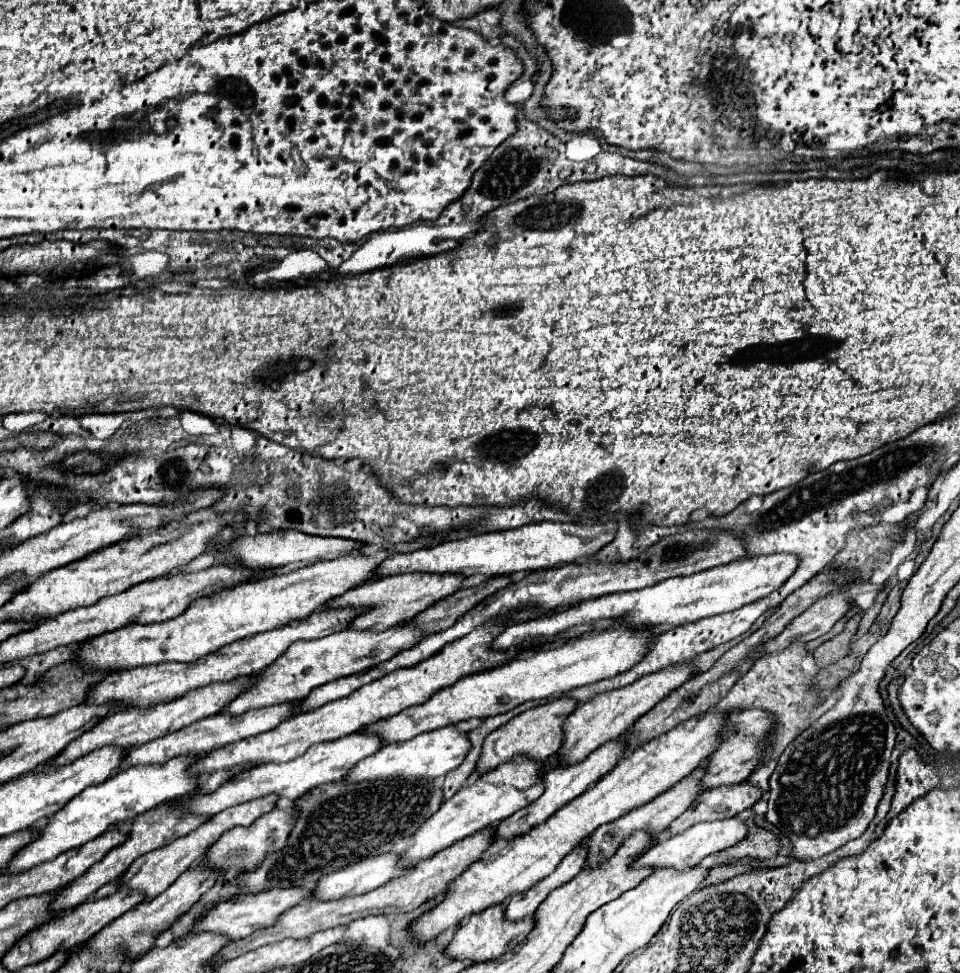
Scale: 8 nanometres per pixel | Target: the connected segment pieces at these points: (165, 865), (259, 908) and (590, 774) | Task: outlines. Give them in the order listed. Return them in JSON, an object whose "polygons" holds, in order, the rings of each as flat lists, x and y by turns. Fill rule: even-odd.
{"polygons":[[[265,796,265,798,257,798,257,800,251,800,251,802,245,802,245,804,239,804,239,806,233,806,233,808,227,808,223,812,219,812,217,816,213,816,209,822,205,822,203,826,199,826,197,830,193,830,191,834,183,836,183,838,177,838,173,840,171,844,159,848,159,850,153,850,149,854,143,854,141,858,137,858,129,872,123,876,123,886,125,888,131,888,131,890,139,890,143,892,149,900,159,896,163,890,167,890,193,862,201,860,201,856,205,856,205,848,209,848,209,844,213,844,213,840,217,840,217,836,221,836,221,832,227,832,229,828,235,828,235,826,249,826,253,824,253,820,261,818,261,814,267,814,275,808,277,804,277,798,279,796]],[[273,888,273,890,265,890,259,894,245,894,245,896,237,896,235,900,229,902,221,902,217,904,213,910,209,910,193,928,193,932,221,932,225,936,229,936,231,940,241,940,253,932,257,932,257,928,265,928,265,926,273,926,277,924,277,916,281,916,281,912,301,904,303,900,311,898,313,892,311,890,303,890,303,888]],[[621,736,615,738,615,740,609,740,605,742,601,748,593,750,585,760,581,760,581,764,573,764,573,768,555,768,555,770,549,770,545,774,545,792,533,800,531,804,527,804,525,808,521,808,519,812,515,812,513,816,505,818,503,822,497,824,497,840,503,840,503,844,507,844,509,840,513,840,515,836,521,836,523,832,529,832,535,824,541,824,545,822,549,816,553,816,561,806,565,806,567,802,571,802,573,798,577,798,579,794,583,794,589,786,593,786,601,776,609,774,615,766,617,766,617,760,625,754,625,744,621,744]]]}

